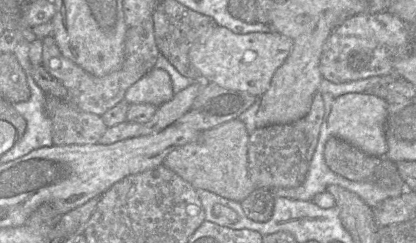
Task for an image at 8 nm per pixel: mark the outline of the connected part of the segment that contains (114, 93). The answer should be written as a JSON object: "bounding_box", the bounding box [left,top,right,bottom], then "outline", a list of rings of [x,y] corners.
{"bounding_box":[41,17,159,116],"outline":[[[150,17],[140,25],[128,28],[124,42],[124,62],[117,71],[102,77],[86,72],[62,55],[52,35],[42,39],[41,65],[67,89],[67,99],[62,101],[70,103],[81,111],[101,116],[122,101],[127,89],[154,68],[159,54],[154,38],[153,20]]]}

